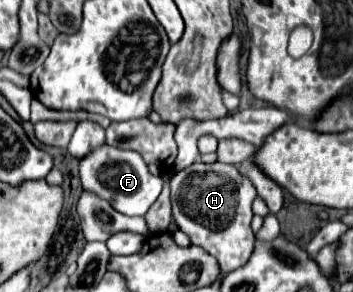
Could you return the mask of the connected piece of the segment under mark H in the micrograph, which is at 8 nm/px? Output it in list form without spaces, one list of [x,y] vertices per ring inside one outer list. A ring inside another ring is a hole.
[[[196,161],[172,177],[170,189],[172,189],[172,215],[178,223],[178,229],[184,231],[192,239],[192,245],[198,245],[198,247],[206,249],[210,255],[214,255],[220,263],[222,273],[230,273],[230,271],[242,267],[250,259],[250,255],[254,251],[254,241],[256,241],[256,237],[250,229],[250,221],[254,215],[252,201],[258,197],[258,193],[256,193],[256,187],[252,185],[252,181],[248,177],[244,177],[244,173],[238,171],[236,165],[224,165],[224,163],[206,165],[202,161]]]

